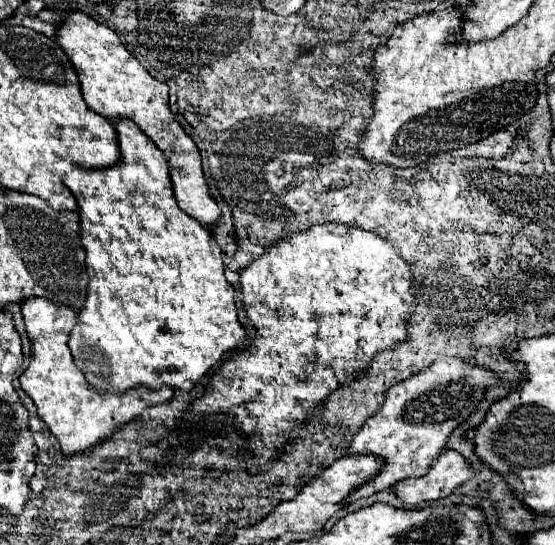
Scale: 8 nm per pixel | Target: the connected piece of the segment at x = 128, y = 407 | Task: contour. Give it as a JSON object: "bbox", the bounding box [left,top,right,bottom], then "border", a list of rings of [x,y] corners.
{"bbox":[20,297,172,455],"border":[[[26,297],[20,307],[28,339],[32,343],[32,357],[26,371],[20,375],[20,385],[34,401],[38,417],[60,441],[64,455],[80,453],[102,443],[128,421],[136,419],[146,407],[168,403],[172,399],[172,389],[166,387],[130,389],[130,393],[102,393],[102,389],[90,387],[84,373],[74,365],[68,349],[68,335],[76,325],[78,313],[68,305],[58,305],[56,301],[46,301],[44,297]]]}

